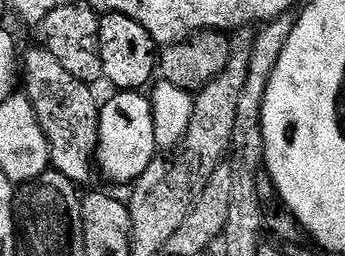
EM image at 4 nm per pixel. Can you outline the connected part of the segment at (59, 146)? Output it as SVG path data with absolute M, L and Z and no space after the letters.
M36 44L33 50L28 50L25 54L23 51L22 54L22 90L28 95L38 116L38 124L42 124L42 132L48 141L51 169L66 176L66 180L76 183L77 187L84 188L92 178L92 170L94 174L94 151L100 131L100 106L92 95L93 87L87 82L74 80L74 76L70 76L70 72L66 72L66 68L54 60L52 53L43 44Z

